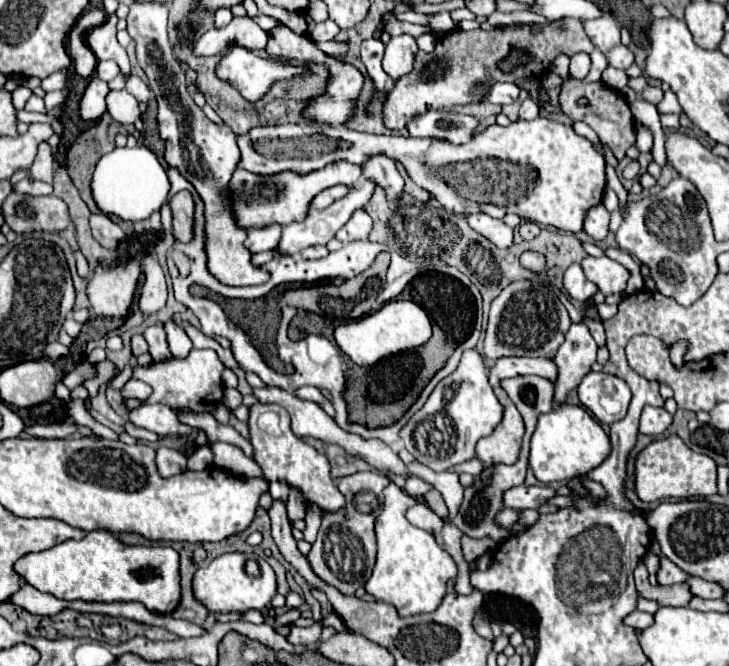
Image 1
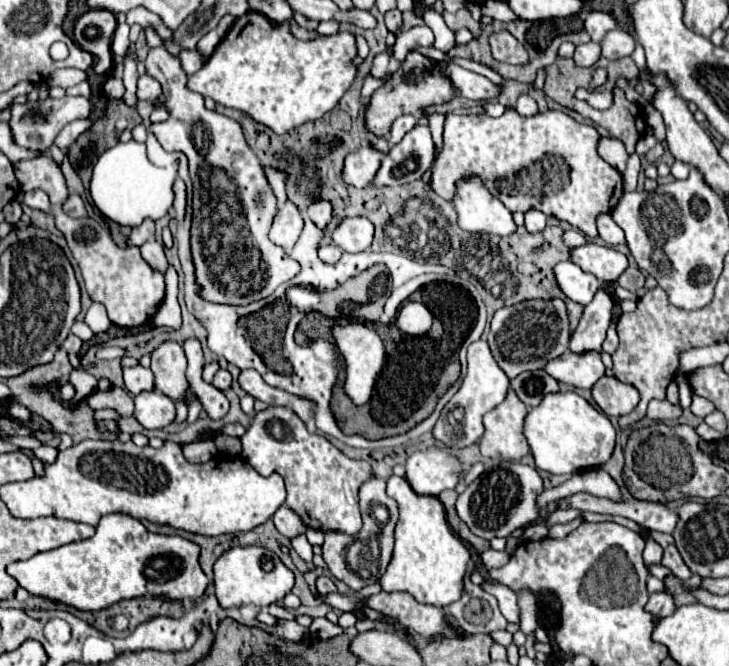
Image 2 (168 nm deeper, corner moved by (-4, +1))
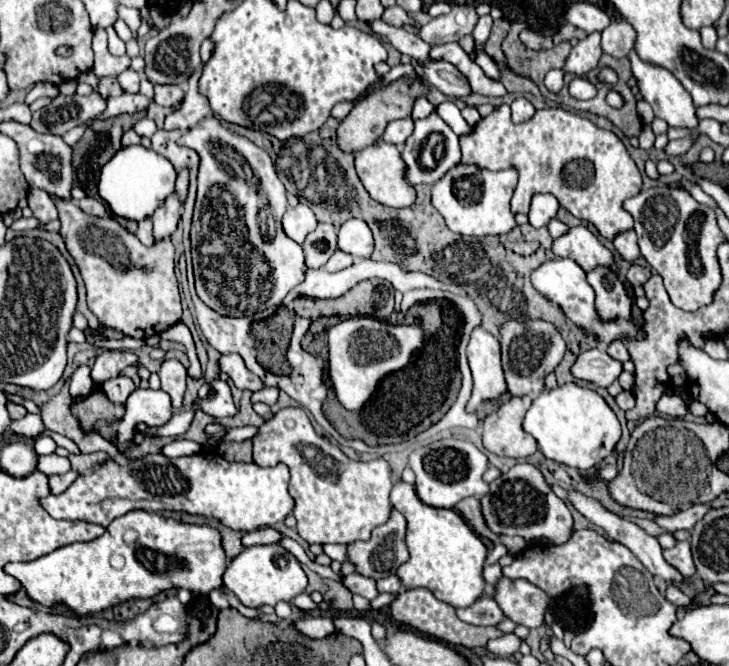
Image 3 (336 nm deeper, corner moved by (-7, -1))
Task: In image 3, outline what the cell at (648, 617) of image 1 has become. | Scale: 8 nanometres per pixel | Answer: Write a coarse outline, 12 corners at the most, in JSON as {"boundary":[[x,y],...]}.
{"boundary":[[676,584],[668,586],[666,598],[678,608],[690,608],[692,600]]}

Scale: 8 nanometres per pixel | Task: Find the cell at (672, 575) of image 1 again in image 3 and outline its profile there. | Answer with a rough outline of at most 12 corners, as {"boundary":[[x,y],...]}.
{"boundary":[[690,542],[664,550],[664,558],[682,576],[694,576]]}

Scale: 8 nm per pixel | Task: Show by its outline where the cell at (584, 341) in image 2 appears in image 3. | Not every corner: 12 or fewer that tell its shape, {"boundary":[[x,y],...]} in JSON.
{"boundary":[[610,266],[586,278],[602,320],[630,318],[632,300]]}

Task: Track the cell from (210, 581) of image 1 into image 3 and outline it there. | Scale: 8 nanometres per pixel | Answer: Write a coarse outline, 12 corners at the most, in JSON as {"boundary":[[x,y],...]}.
{"boundary":[[280,544],[244,548],[224,586],[250,608],[292,602],[308,586]]}

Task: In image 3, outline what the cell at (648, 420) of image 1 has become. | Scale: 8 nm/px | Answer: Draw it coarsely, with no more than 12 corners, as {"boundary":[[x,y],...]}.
{"boundary":[[666,392],[656,410],[664,416],[682,418],[688,412],[682,396]]}

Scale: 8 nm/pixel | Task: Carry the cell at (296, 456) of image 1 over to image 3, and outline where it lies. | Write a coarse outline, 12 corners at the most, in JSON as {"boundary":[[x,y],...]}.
{"boundary":[[284,408],[254,436],[284,462],[310,544],[368,540],[390,518],[384,458],[350,460]]}

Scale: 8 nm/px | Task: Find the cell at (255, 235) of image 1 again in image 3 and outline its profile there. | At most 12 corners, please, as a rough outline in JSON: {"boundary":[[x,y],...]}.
{"boundary":[[310,206],[286,210],[282,224],[292,240],[302,244],[316,228]]}

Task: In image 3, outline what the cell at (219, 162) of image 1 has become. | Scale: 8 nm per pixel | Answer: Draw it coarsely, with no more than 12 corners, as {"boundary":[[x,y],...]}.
{"boundary":[[212,116],[192,266],[220,316],[280,306],[304,280],[270,156]]}

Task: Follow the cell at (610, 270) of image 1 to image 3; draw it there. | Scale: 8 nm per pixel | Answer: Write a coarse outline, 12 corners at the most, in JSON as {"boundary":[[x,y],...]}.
{"boundary":[[586,226],[552,242],[552,252],[572,258],[584,272],[616,268],[612,252]]}

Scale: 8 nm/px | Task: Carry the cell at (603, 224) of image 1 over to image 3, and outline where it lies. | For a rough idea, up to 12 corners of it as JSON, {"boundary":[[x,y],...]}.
{"boundary":[[634,230],[616,236],[614,246],[628,262],[640,256]]}

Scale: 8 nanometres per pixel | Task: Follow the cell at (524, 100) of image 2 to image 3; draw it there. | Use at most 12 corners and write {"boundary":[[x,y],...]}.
{"boundary":[[526,98],[510,104],[512,120],[526,122],[534,116],[534,106]]}

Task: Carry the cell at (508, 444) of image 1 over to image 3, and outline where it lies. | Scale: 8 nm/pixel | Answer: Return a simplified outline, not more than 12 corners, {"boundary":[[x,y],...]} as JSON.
{"boundary":[[530,396],[506,398],[486,416],[488,452],[526,458],[538,450],[522,428]]}

